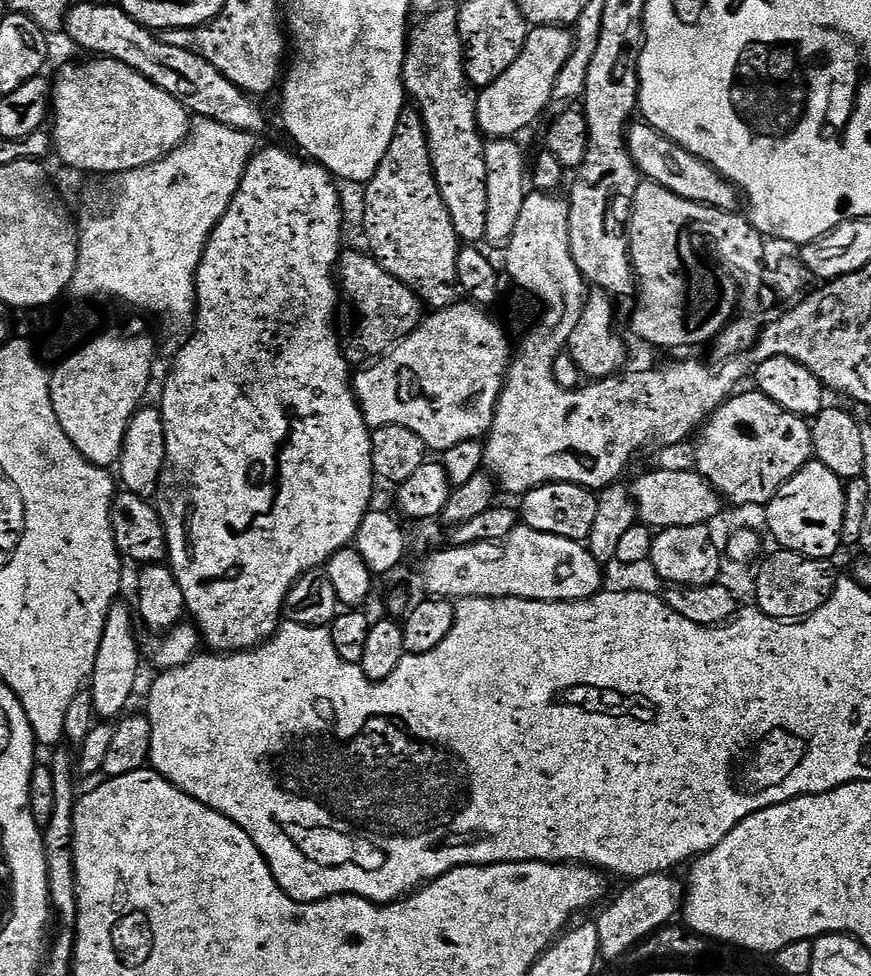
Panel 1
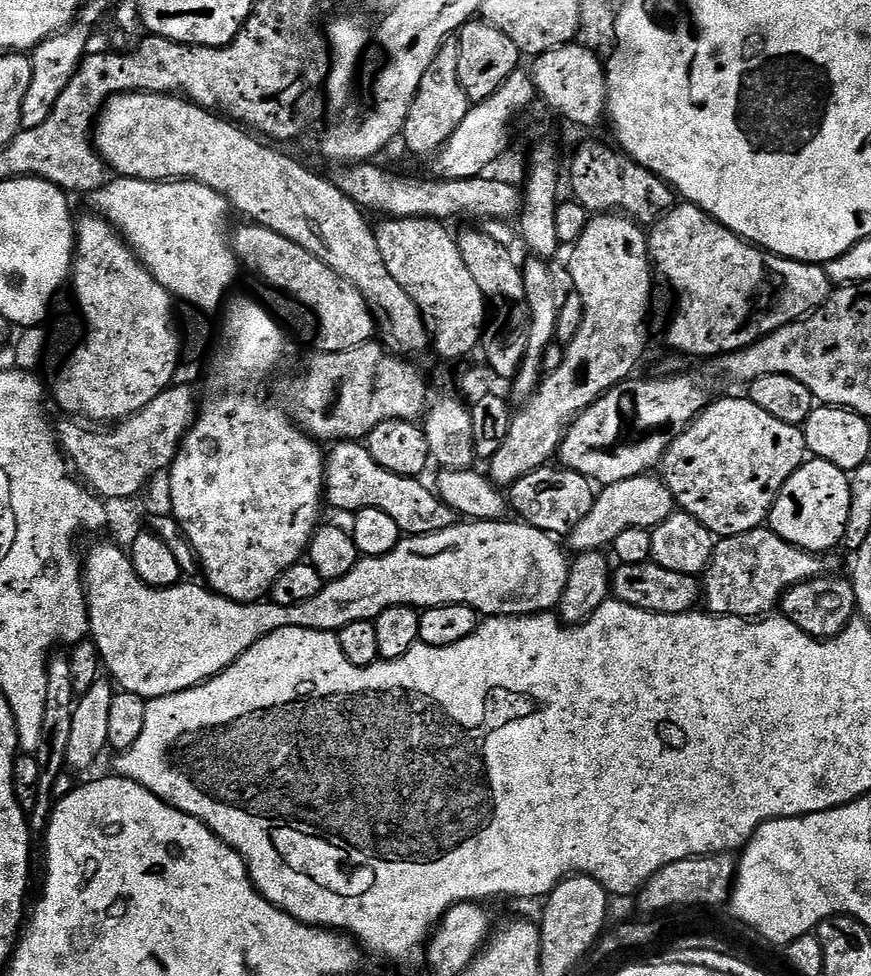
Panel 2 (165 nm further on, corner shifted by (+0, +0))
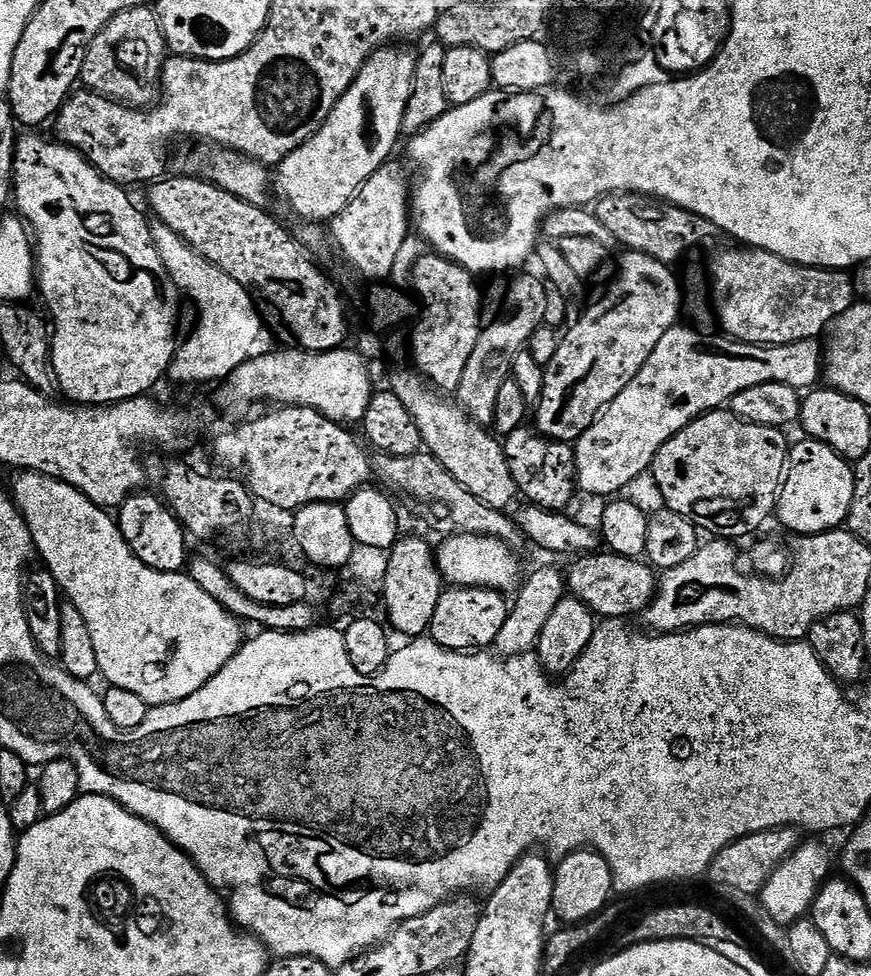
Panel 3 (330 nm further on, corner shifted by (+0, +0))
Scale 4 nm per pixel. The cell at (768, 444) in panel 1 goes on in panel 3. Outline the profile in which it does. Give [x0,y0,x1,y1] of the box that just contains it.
[650,410,790,538]

